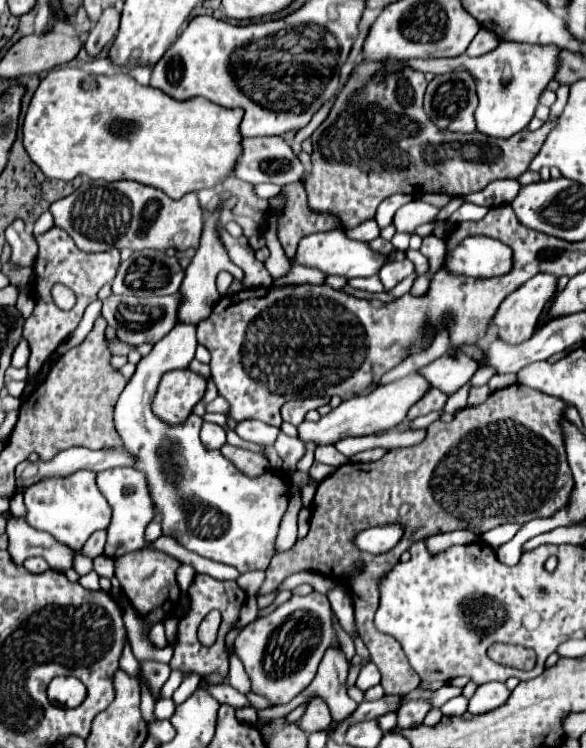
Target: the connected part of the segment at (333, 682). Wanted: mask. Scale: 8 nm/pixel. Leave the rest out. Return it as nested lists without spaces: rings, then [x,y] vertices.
[[[340,647],[328,649],[322,657],[322,663],[318,667],[314,681],[302,691],[302,695],[298,695],[286,707],[290,707],[292,711],[298,705],[304,705],[312,697],[322,697],[330,707],[332,721],[340,723],[358,707],[358,703],[352,701],[346,693],[346,687],[344,687],[346,675],[348,675],[348,659],[344,651]]]

